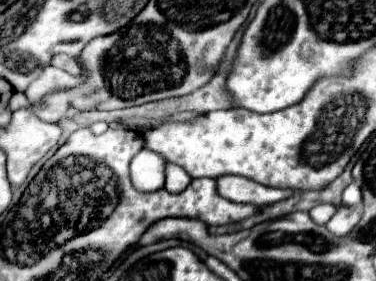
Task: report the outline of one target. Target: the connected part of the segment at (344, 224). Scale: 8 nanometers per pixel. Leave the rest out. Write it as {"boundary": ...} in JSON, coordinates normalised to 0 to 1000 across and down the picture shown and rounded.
{"boundary":[[[904,737],[894,758],[888,758],[888,772],[872,786],[872,822],[888,836],[888,843],[915,843],[915,836],[926,836],[941,808],[947,808],[947,794],[957,786],[957,751],[947,744],[947,737]]]}

